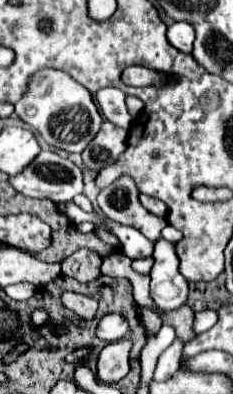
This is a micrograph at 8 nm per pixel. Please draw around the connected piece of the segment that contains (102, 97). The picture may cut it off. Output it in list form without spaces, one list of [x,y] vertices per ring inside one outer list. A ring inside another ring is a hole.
[[[102,88],[96,94],[96,100],[100,104],[100,110],[102,110],[104,118],[110,120],[116,126],[130,128],[132,116],[130,116],[130,112],[124,104],[124,98],[126,98],[126,94],[122,94],[120,88]]]

